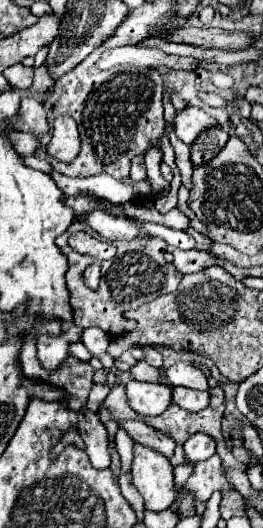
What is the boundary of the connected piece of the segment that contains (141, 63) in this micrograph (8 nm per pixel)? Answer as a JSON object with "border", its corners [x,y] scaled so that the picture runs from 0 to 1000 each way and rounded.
{"border":[[[479,85],[479,89],[441,89],[411,93],[380,104],[373,127],[380,131],[418,131],[433,123],[490,121],[525,129],[593,129],[631,125],[658,133],[745,134],[753,119],[730,108],[677,108],[639,104],[601,91],[521,89],[521,85]]]}

